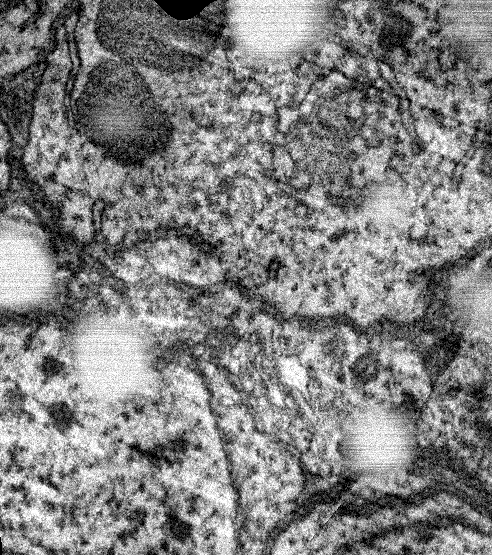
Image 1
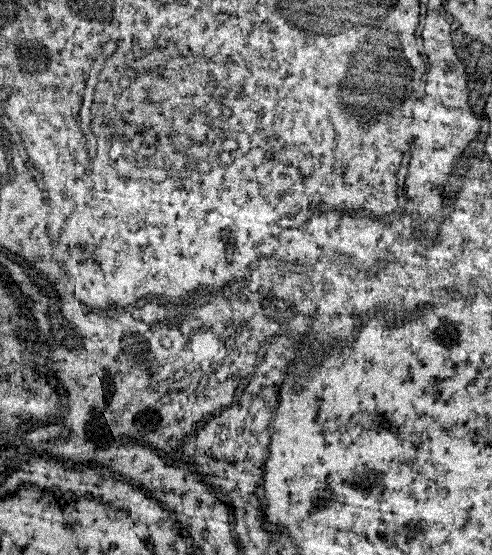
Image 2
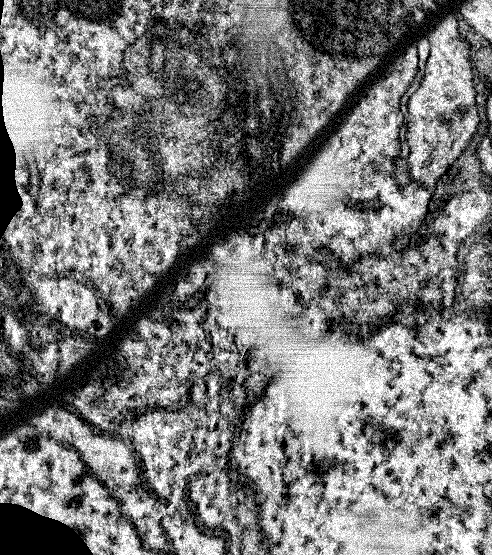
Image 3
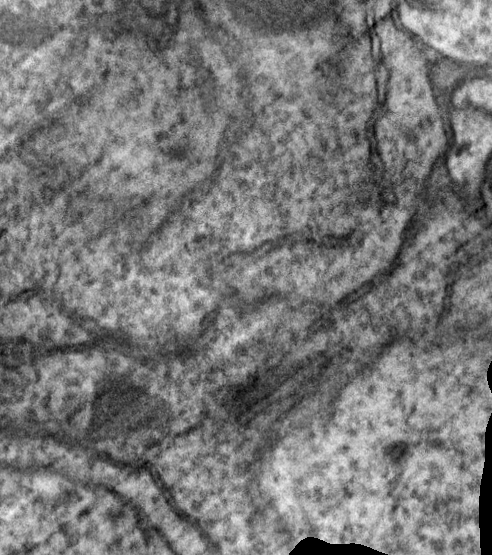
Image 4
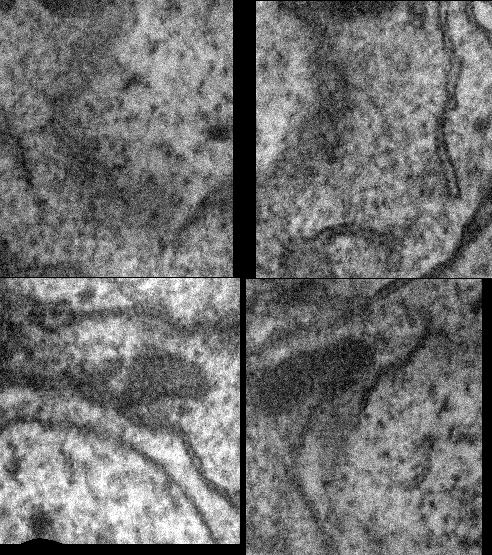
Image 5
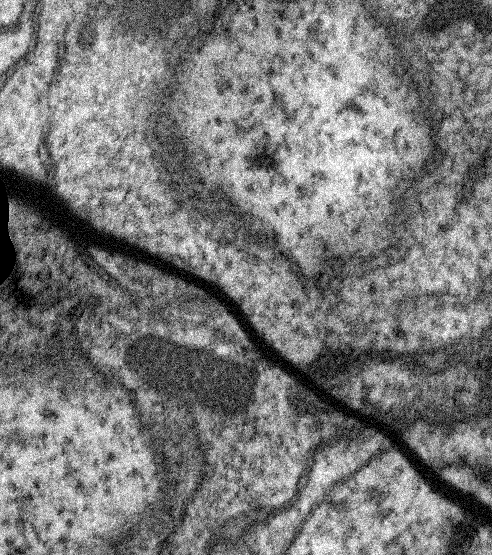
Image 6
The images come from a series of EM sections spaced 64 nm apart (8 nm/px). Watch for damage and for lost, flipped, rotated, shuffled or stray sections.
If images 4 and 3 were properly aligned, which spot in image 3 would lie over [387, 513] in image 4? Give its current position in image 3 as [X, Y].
[367, 492]

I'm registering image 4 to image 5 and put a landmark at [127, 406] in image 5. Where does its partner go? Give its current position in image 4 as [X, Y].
[93, 441]

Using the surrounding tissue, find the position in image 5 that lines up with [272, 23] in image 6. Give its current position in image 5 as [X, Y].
[215, 0]

